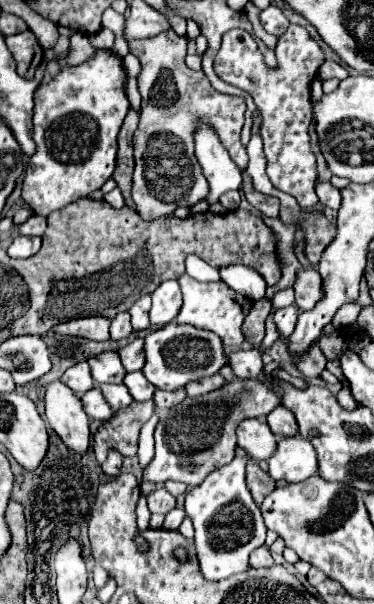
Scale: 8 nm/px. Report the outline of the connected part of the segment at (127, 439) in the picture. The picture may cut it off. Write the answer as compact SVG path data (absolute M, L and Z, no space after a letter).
M132 402L126 410L114 412L112 418L108 418L98 432L94 434L94 454L100 464L108 458L110 450L120 452L122 456L136 456L138 448L138 434L140 428L150 420L154 414L154 402Z

